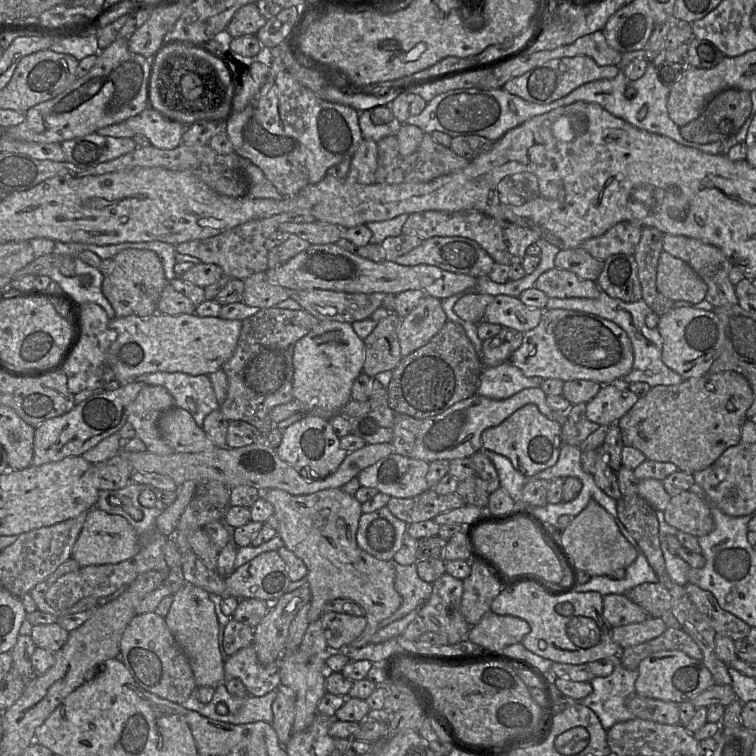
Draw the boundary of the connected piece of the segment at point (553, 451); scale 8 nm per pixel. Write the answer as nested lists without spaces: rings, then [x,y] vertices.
[[[526,404],[497,426],[484,430],[481,443],[482,450],[505,456],[527,479],[557,462],[563,441],[561,425],[542,414],[535,404]]]

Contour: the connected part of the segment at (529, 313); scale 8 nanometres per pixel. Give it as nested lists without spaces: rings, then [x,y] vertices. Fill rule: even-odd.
[[[500,294],[486,307],[484,321],[525,333],[539,324],[543,310],[528,307],[519,297]]]

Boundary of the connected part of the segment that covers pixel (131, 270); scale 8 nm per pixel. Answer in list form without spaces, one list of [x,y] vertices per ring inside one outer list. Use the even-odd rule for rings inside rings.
[[[124,249],[113,257],[114,269],[104,277],[102,293],[112,305],[115,318],[137,315],[149,317],[158,312],[158,300],[167,279],[158,255],[151,250]]]

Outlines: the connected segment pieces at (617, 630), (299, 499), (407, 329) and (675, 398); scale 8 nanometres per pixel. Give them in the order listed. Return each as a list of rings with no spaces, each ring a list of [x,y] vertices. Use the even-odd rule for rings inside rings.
[[[647,617],[642,622],[612,628],[612,638],[622,649],[652,640],[665,632],[663,618]]]
[[[340,488],[325,489],[308,495],[292,495],[281,489],[269,489],[260,491],[260,497],[263,497],[274,507],[274,515],[278,520],[277,535],[279,535],[283,540],[284,546],[288,548],[290,551],[292,551],[299,559],[301,559],[307,568],[307,575],[306,575],[307,585],[310,587],[311,590],[310,610],[308,612],[309,623],[319,620],[321,618],[322,614],[325,613],[324,606],[326,603],[335,599],[351,600],[363,608],[363,610],[365,611],[365,618],[367,620],[367,624],[364,631],[350,643],[350,646],[354,648],[361,648],[369,644],[372,636],[378,630],[378,624],[384,619],[390,617],[401,606],[402,598],[394,587],[395,582],[394,562],[379,560],[375,558],[374,556],[362,550],[356,542],[356,533],[359,526],[359,519],[362,515],[361,503],[355,498],[355,496],[347,494]]]
[[[425,296],[410,314],[401,319],[398,340],[402,357],[426,345],[448,321],[441,300]]]
[[[734,371],[706,373],[698,378],[684,379],[676,385],[650,387],[648,393],[639,397],[616,424],[624,446],[640,450],[646,459],[672,463],[679,470],[693,474],[709,467],[726,449],[741,442],[742,427],[748,420],[746,412],[753,400],[752,388],[743,375]]]

